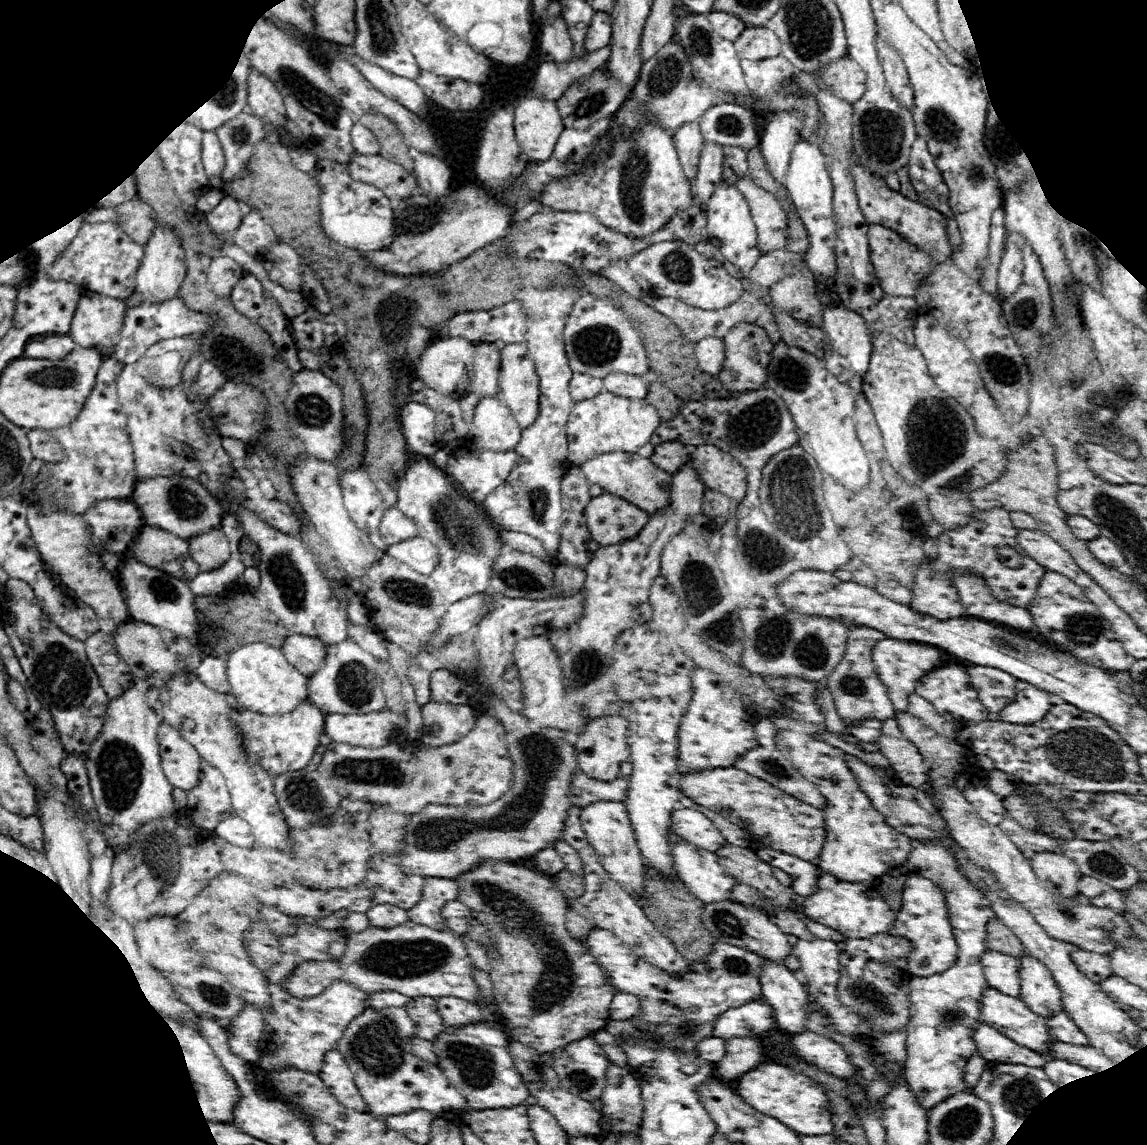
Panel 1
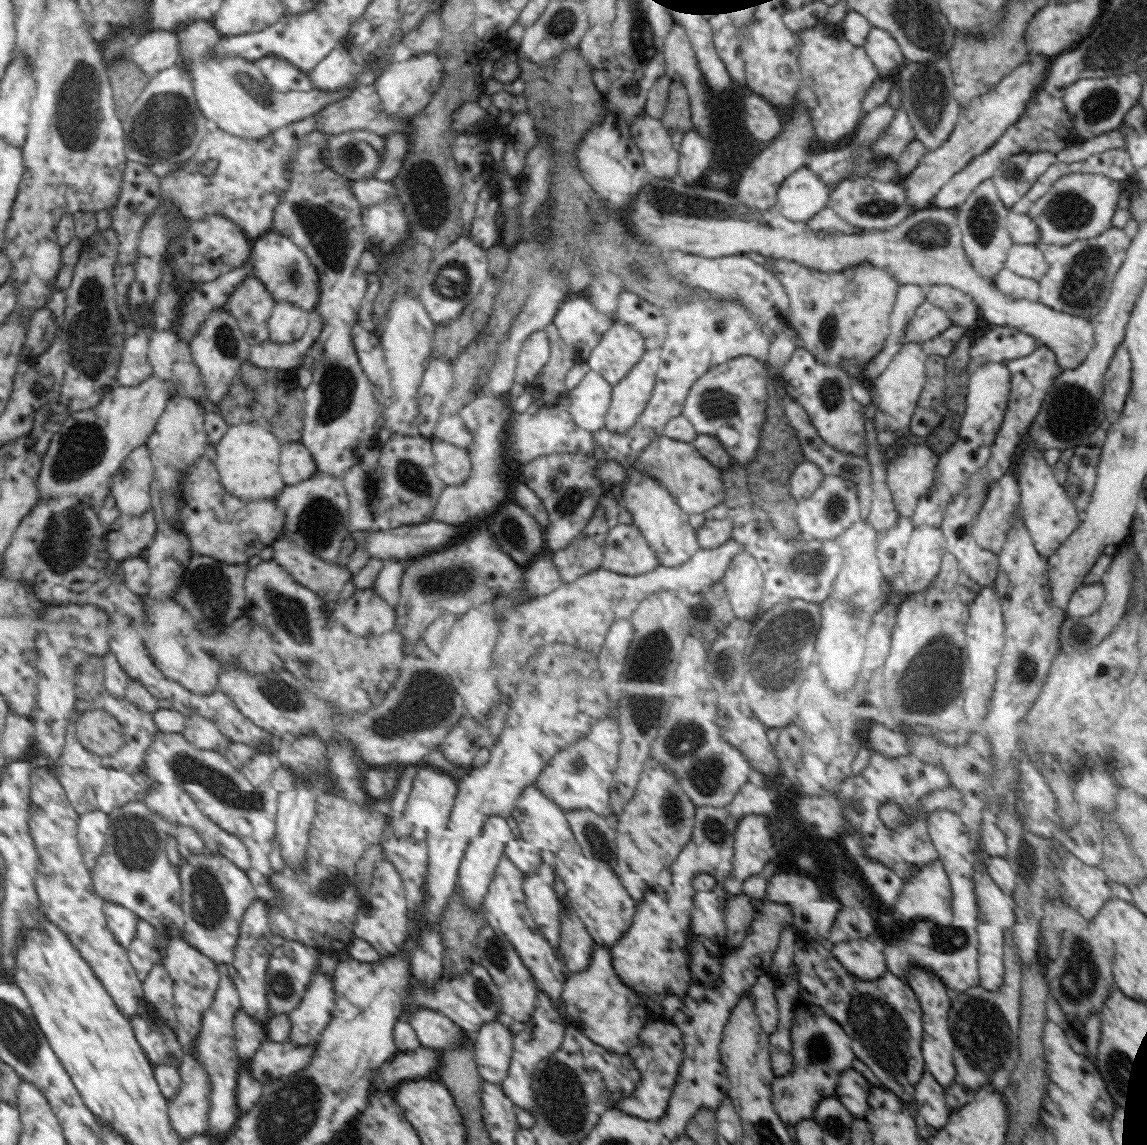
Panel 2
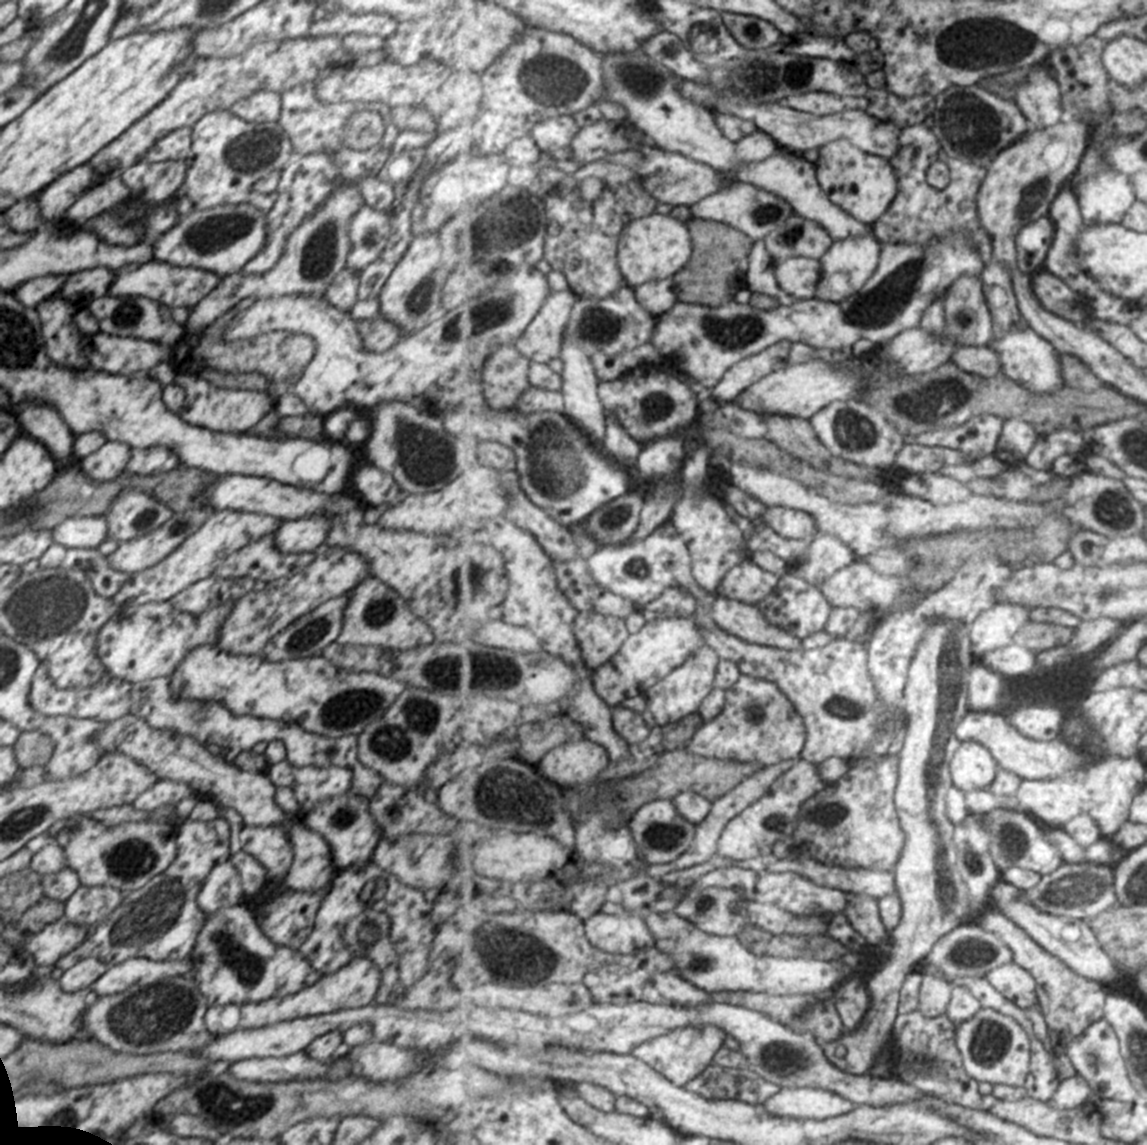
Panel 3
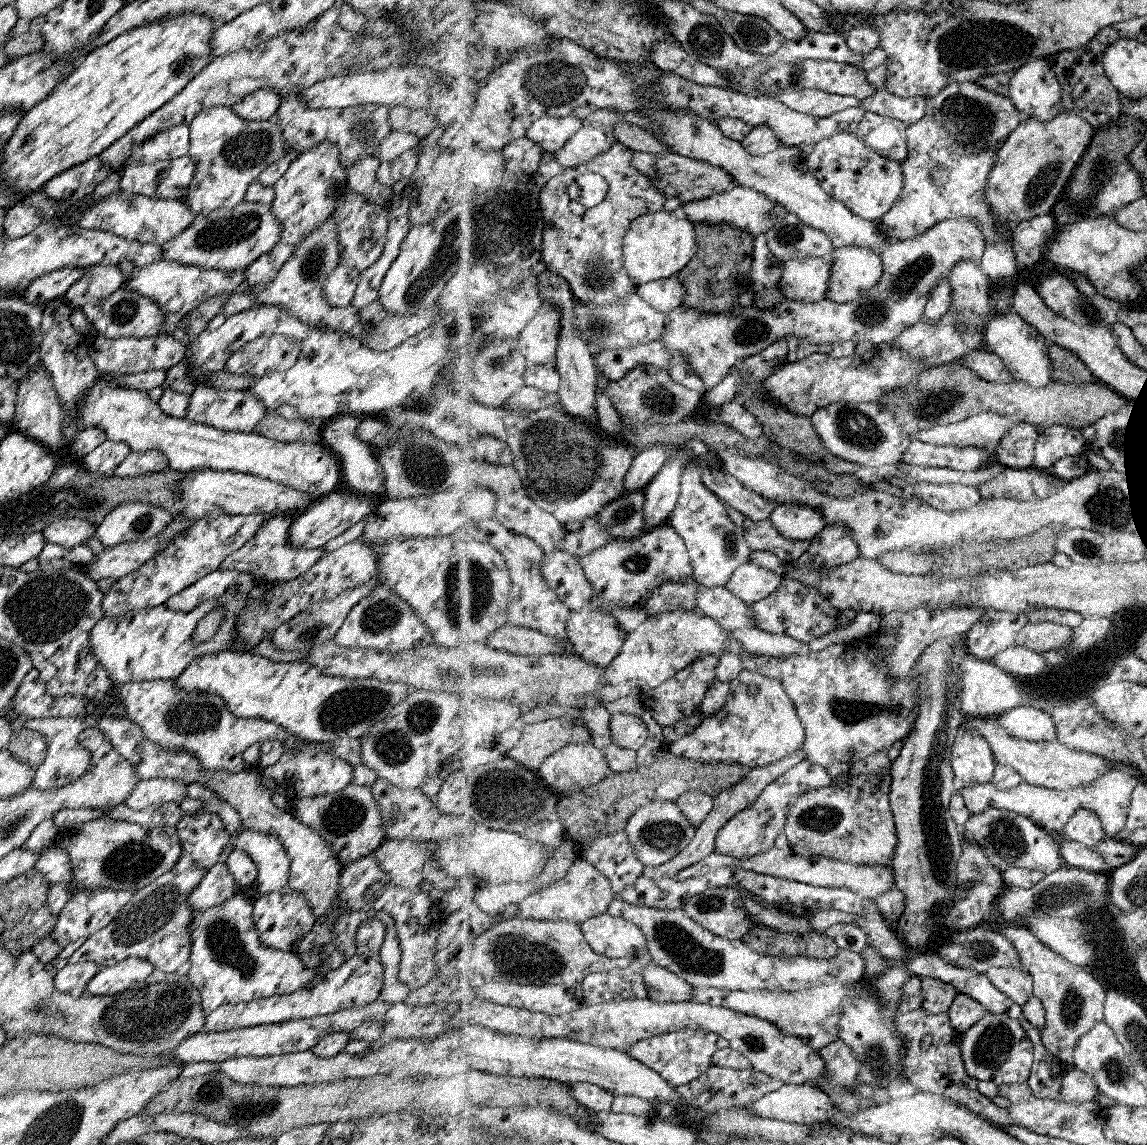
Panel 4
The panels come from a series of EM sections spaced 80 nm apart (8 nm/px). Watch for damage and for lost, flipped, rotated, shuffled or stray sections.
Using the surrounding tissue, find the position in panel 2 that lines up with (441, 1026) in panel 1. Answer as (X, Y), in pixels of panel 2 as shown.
(205, 854)

